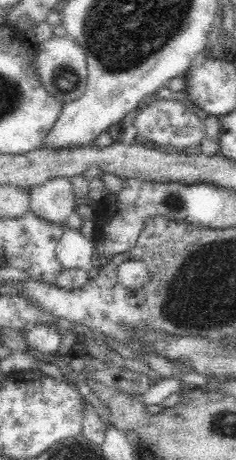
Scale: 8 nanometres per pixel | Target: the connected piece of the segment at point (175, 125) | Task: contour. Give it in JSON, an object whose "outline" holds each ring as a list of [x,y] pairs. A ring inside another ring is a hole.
{"outline":[[[153,98],[146,106],[140,106],[134,126],[138,129],[138,134],[149,141],[182,150],[200,144],[205,135],[204,123],[196,114],[180,102],[165,99]]]}

